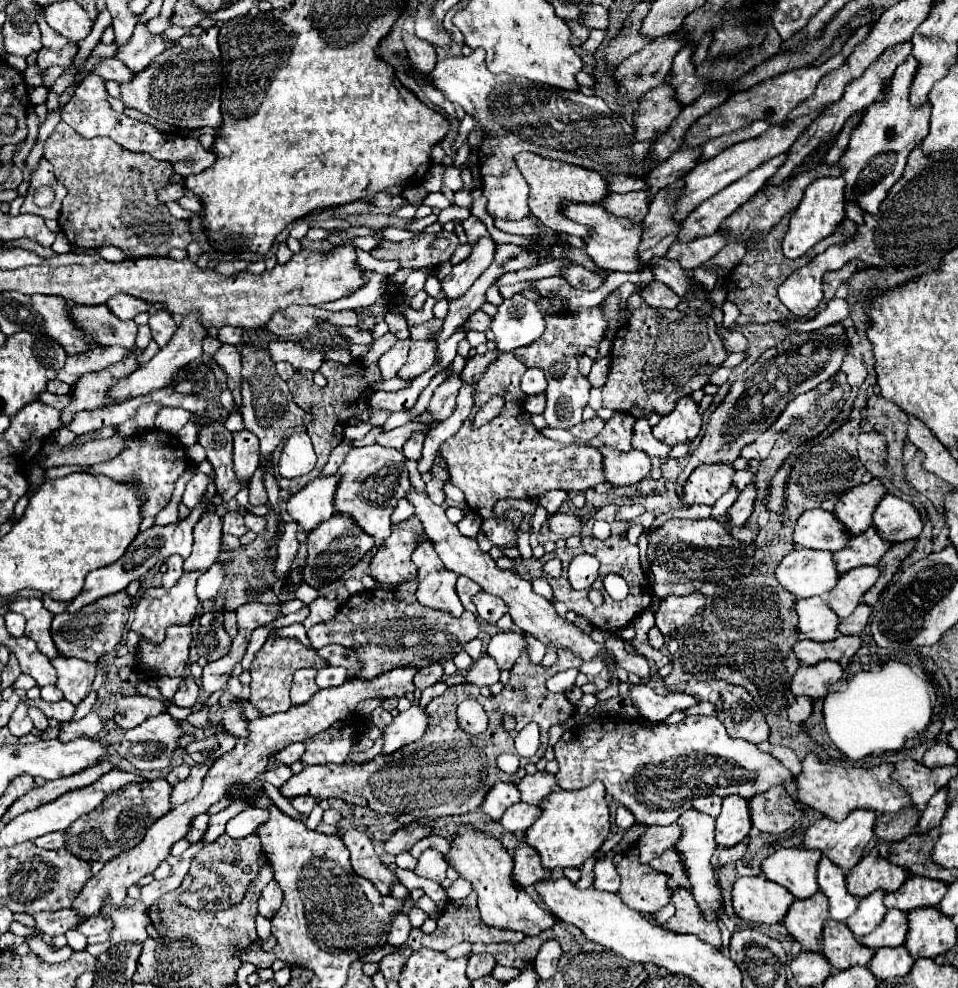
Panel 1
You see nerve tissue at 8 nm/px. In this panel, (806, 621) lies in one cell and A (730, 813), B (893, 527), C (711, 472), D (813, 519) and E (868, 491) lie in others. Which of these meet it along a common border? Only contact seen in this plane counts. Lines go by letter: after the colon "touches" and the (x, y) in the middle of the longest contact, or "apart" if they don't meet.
A: apart
B: apart
C: apart
D: apart
E: apart

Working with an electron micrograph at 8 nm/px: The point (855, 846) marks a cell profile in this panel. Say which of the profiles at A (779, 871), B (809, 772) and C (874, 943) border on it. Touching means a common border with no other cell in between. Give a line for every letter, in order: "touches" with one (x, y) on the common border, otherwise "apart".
A: touches (812, 848)
B: touches (849, 814)
C: apart

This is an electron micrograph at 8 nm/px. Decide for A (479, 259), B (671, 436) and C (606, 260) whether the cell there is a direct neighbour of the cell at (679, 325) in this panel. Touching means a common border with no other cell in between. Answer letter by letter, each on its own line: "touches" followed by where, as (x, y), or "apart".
A: apart
B: touches (675, 405)
C: apart

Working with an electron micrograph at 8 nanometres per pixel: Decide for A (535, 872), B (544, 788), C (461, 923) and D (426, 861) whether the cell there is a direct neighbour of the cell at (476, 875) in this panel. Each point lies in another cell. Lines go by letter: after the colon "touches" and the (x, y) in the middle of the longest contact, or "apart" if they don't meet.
A: touches (512, 874)
B: apart
C: touches (489, 925)
D: touches (445, 860)

